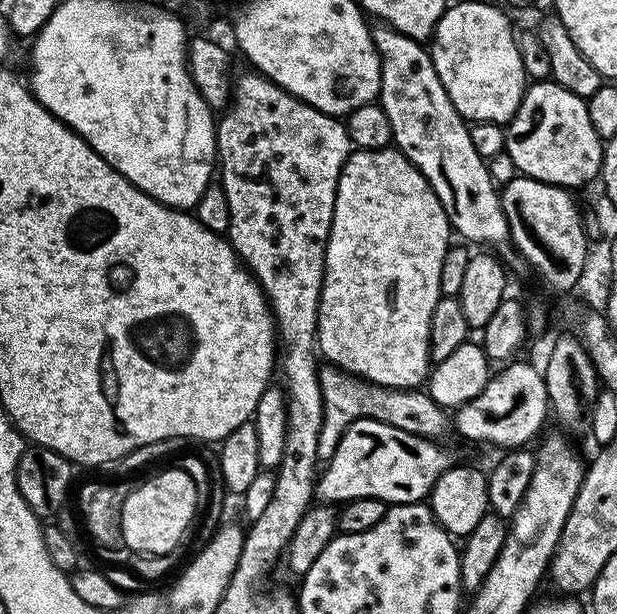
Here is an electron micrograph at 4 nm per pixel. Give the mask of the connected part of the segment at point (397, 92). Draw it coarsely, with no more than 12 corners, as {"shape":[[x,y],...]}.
{"shape":[[375,24],[380,104],[451,230],[510,228],[429,48]]}

